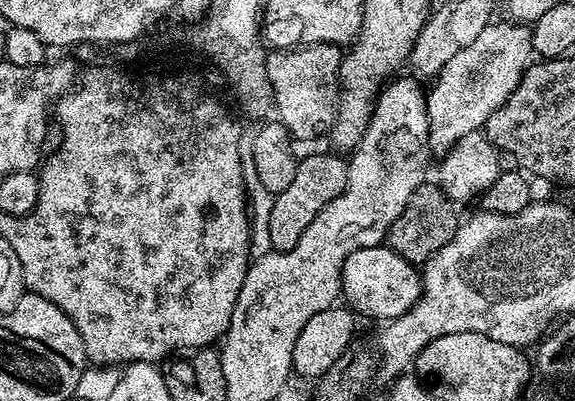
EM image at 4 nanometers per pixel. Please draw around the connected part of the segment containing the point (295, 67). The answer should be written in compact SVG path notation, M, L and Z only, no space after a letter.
M313 43L309 47L287 51L273 49L268 52L265 64L273 90L275 115L294 140L317 139L320 135L328 136L332 132L333 121L337 117L337 104L334 96L328 95L326 85L314 73L322 62L338 66L341 60L338 49L336 43Z

